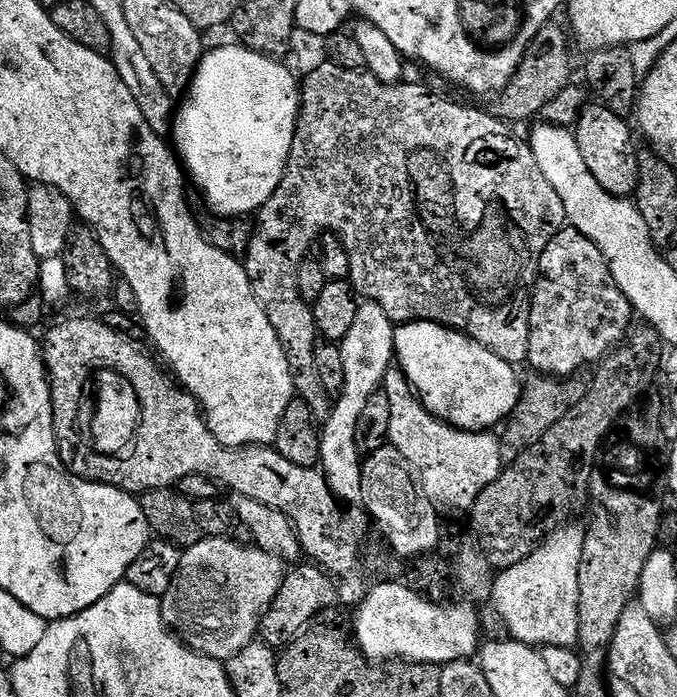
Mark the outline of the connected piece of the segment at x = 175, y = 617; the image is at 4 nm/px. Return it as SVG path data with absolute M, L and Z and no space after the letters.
M223 535L209 536L183 549L174 582L170 582L170 590L166 590L166 594L159 597L165 628L187 648L221 662L234 658L234 654L246 650L246 646L250 646L257 639L260 620L274 602L286 575L285 561L269 552L263 552L261 548L249 546L247 543L235 544L232 540L224 539L228 538Z

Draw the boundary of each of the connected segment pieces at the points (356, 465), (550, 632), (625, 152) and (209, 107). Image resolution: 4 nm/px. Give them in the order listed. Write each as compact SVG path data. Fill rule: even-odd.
M371 302L361 303L354 318L354 326L344 340L339 341L345 370L345 388L341 397L330 408L328 419L323 421L320 434L320 462L330 490L336 499L348 506L356 506L362 500L362 470L364 465L358 446L354 442L354 430L358 430L358 414L370 402L372 395L381 391L388 372L393 371L396 359L396 328L394 321Z
M576 522L569 523L557 532L552 533L540 547L534 550L522 562L518 562L513 568L503 569L500 576L491 585L492 596L496 599L496 612L504 619L508 627L507 635L518 641L519 644L533 646L566 646L576 648L580 642L578 634L578 566L582 558L582 546L584 545L583 527L579 528Z
M592 102L580 111L580 118L574 125L574 135L578 142L578 150L582 150L582 159L586 162L586 170L594 174L598 186L606 190L606 194L628 198L633 195L640 177L641 153L636 152L636 144L632 141L632 132L621 113L605 104Z
M246 47L216 48L205 51L184 105L174 116L174 148L187 175L200 187L204 200L220 218L248 218L259 213L264 203L278 190L288 168L292 143L296 138L296 120L300 117L298 76L279 59L251 52Z

